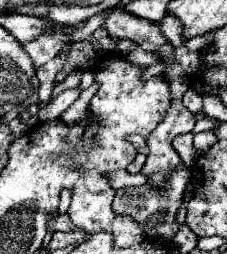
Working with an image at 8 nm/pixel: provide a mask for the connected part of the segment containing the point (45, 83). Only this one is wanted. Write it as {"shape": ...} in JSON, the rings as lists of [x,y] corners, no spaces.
{"shape":[[[66,46],[66,50],[62,50],[62,54],[58,54],[58,58],[52,58],[46,66],[38,68],[36,76],[38,76],[39,80],[39,101],[47,101],[47,99],[51,98],[55,88],[56,74],[58,74],[58,70],[62,70],[66,56],[68,56],[68,46]]]}

